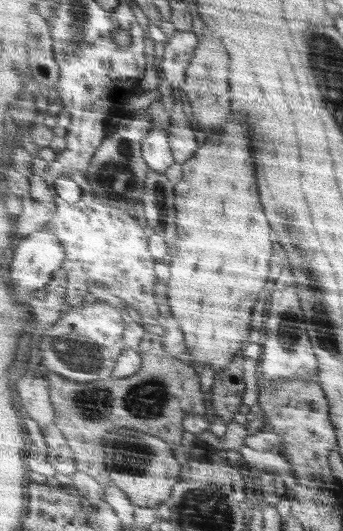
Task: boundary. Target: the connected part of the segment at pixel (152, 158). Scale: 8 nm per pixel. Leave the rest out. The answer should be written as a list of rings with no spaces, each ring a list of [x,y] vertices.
[[[155,126],[143,142],[143,155],[153,170],[165,173],[176,157],[170,142],[170,131]]]

